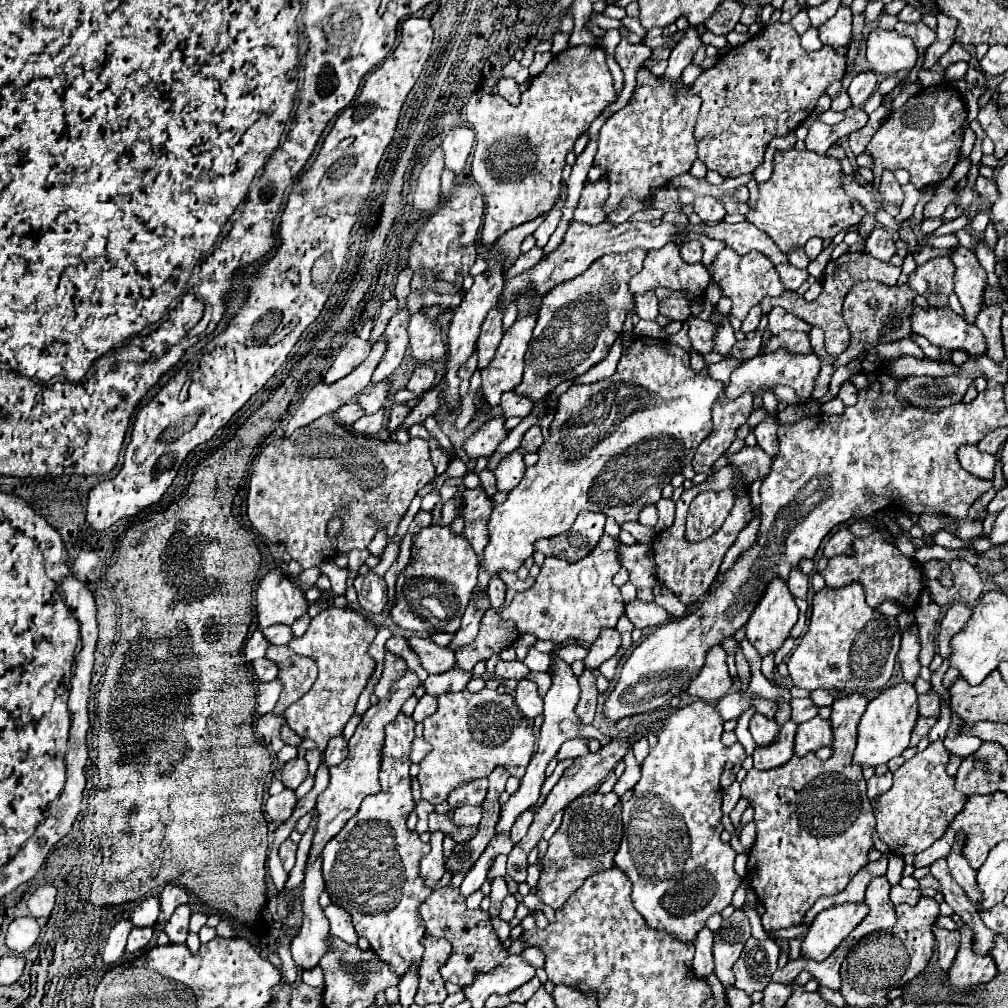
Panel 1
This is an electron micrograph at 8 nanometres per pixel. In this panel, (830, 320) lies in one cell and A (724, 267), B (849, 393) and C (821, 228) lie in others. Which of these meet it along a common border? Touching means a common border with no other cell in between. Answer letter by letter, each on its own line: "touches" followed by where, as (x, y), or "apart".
A: touches (772, 296)
B: apart
C: apart

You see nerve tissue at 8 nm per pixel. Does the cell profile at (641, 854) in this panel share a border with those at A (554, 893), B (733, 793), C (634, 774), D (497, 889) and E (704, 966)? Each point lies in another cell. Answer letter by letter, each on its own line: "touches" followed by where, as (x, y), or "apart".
A: touches (622, 835)
B: touches (721, 803)
C: touches (640, 776)
D: apart
E: touches (698, 933)

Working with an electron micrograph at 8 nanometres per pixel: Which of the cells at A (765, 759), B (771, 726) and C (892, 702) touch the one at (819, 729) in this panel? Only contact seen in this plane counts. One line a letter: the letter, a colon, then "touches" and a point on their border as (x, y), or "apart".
A: touches (793, 740)
B: apart
C: apart

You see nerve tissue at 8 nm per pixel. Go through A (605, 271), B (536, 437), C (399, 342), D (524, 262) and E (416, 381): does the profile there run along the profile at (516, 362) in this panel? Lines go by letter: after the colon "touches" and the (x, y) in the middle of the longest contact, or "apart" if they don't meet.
A: touches (526, 352)
B: apart
C: apart
D: apart
E: apart

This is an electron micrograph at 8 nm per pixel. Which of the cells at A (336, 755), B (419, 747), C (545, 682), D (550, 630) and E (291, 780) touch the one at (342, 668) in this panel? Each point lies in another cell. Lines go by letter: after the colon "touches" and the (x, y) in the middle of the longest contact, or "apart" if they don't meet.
A: touches (328, 742)
B: apart
C: apart
D: apart
E: touches (307, 766)

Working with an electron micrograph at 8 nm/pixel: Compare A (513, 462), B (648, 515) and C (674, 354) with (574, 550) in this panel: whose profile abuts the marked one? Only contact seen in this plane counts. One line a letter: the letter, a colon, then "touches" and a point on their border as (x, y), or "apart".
A: apart
B: apart
C: touches (571, 527)

